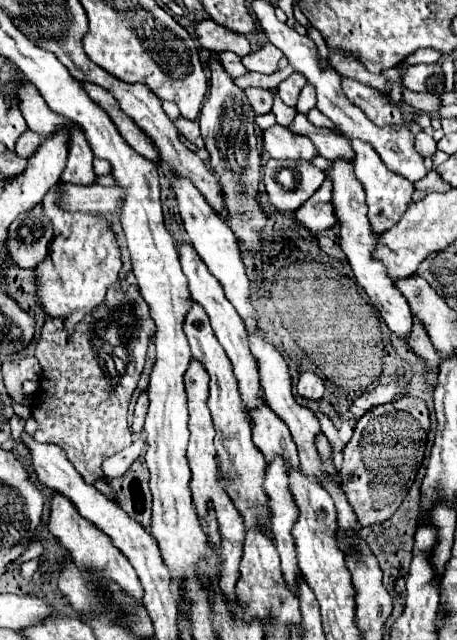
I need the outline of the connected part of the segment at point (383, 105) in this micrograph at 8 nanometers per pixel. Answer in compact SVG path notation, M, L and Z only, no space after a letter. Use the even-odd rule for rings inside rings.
M341 78L341 86L345 96L359 106L367 118L377 124L377 126L405 126L405 118L401 114L401 108L393 102L389 102L387 96L383 96L379 90L363 84L363 82L355 82L353 78Z

